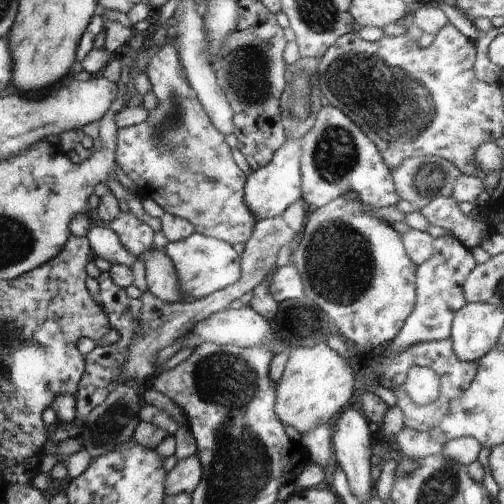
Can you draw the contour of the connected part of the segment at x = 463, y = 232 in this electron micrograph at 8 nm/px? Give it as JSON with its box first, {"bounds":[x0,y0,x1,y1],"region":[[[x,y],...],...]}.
{"bounds":[421,197,490,248],"region":[[[451,197],[434,198],[422,208],[421,213],[430,224],[451,232],[466,248],[480,247],[490,231],[485,221],[478,222],[464,214],[456,200]]]}

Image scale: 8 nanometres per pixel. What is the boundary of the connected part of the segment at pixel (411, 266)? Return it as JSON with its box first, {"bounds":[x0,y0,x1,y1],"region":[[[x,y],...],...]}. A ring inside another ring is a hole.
{"bounds":[292,196,416,358],"region":[[[344,196],[332,200],[324,207],[318,207],[307,216],[302,239],[292,255],[305,297],[319,306],[344,339],[354,342],[361,358],[375,348],[391,343],[412,314],[416,303],[416,264],[408,258],[404,246],[400,244],[400,234],[392,230],[389,223],[370,216],[368,209],[360,200],[348,200]]]}

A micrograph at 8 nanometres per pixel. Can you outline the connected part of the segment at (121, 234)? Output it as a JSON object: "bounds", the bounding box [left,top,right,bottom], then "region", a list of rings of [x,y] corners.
{"bounds":[108,212,154,257],"region":[[[120,212],[120,216],[108,225],[124,246],[126,252],[130,252],[134,257],[140,257],[154,246],[153,229],[138,220],[132,212]]]}

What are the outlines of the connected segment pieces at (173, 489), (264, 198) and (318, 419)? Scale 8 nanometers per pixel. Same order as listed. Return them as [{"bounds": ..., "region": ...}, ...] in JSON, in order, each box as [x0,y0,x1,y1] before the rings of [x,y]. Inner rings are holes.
[{"bounds":[165,454,201,499],"region":[[[197,454],[179,459],[165,478],[165,495],[172,499],[175,495],[183,492],[192,494],[198,487],[200,478],[201,465]]]},{"bounds":[244,139,301,221],"region":[[[285,139],[284,144],[274,152],[272,161],[254,170],[245,179],[244,203],[257,221],[282,215],[288,206],[301,198],[300,139]]]},{"bounds":[274,342,359,435],"region":[[[324,342],[308,347],[292,347],[275,389],[274,412],[284,429],[292,426],[302,435],[318,424],[332,422],[350,405],[353,388],[358,385],[359,371],[348,366],[348,360]]]}]

